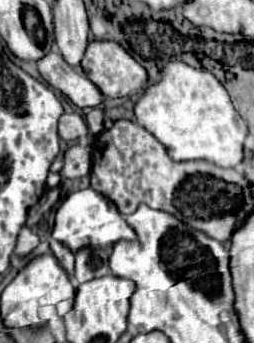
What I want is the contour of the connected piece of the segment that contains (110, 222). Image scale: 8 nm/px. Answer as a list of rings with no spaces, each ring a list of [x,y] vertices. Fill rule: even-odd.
[[[82,189],[82,191],[70,193],[62,201],[62,205],[56,211],[52,237],[64,243],[72,253],[76,253],[82,247],[112,247],[122,239],[128,239],[128,241],[138,239],[136,231],[128,225],[128,221],[122,217],[118,207],[108,197],[104,197],[94,189]]]

